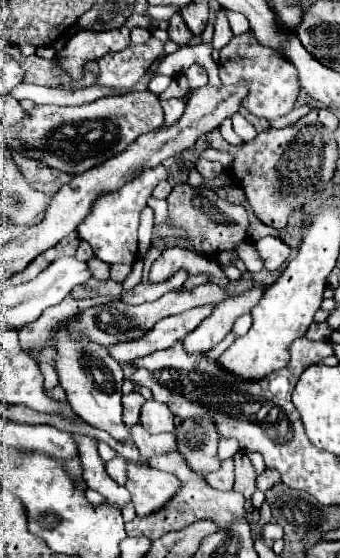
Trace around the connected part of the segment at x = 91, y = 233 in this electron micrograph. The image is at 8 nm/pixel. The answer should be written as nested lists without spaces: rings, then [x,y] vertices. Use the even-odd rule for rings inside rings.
[[[157,165],[157,169],[147,169],[145,173],[141,173],[141,177],[137,177],[137,181],[125,185],[125,189],[119,189],[117,193],[109,193],[109,197],[101,197],[101,201],[97,201],[97,209],[93,209],[93,215],[85,217],[85,221],[77,227],[79,237],[89,241],[95,257],[99,257],[109,265],[135,263],[139,253],[139,245],[137,245],[139,213],[147,205],[147,199],[157,187],[157,183],[163,179],[167,179],[167,169],[163,165]]]

